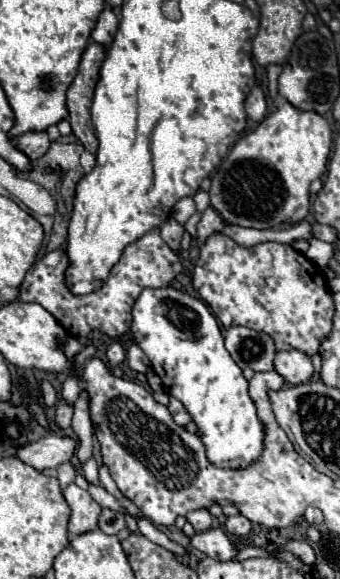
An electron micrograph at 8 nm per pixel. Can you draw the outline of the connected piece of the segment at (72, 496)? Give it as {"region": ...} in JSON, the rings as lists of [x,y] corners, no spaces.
{"region":[[[75,483],[65,487],[63,491],[69,507],[71,507],[71,519],[69,519],[69,533],[71,535],[83,535],[97,529],[101,507],[91,499],[91,495],[83,489],[79,489]]]}

